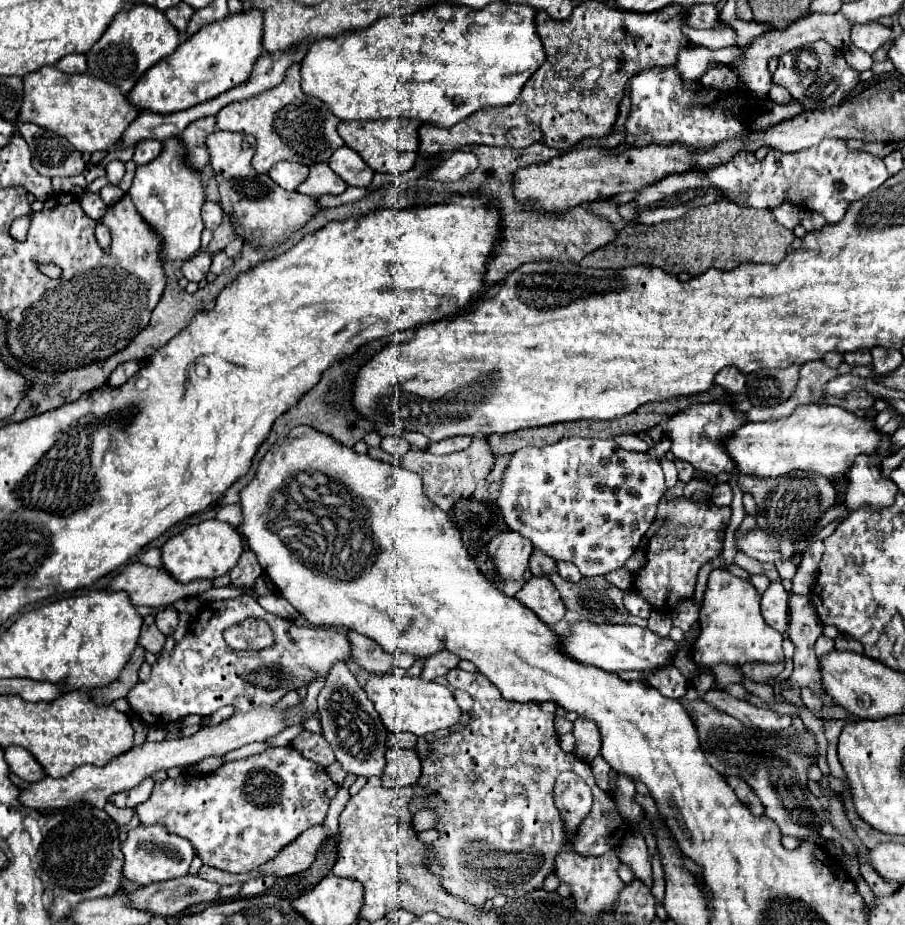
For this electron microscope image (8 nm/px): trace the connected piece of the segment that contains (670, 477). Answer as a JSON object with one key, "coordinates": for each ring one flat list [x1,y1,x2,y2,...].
{"coordinates":[[663,458,663,460,661,460,661,468,663,468,663,472,665,472,665,486,667,486,667,488,675,486,675,482,677,482,677,468,675,468,675,464,673,464,671,460]]}

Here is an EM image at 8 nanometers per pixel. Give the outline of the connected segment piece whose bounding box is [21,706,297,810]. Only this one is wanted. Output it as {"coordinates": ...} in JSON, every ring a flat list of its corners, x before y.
{"coordinates":[[257,706,249,712,235,712,229,720,223,720,217,726,201,726,199,732,187,736,187,738,175,738,175,740,163,740,163,742,151,742,145,740,141,746,133,746,131,750,123,752,121,756,113,758,105,766,81,766,75,768,71,774,65,778,45,778,37,784,31,784,27,790,21,794,21,802,29,808,45,810,45,808,65,808,75,802,93,802,97,808,103,808,109,800,109,796,135,788,141,784,145,778,153,776,159,770,169,770,169,768,191,768,197,762,201,762,207,756,223,756,231,750,237,750,245,744,257,742,257,740,267,740,277,736,281,730,287,728,287,716,289,712,297,706,287,706,283,710,277,710,277,706]]}

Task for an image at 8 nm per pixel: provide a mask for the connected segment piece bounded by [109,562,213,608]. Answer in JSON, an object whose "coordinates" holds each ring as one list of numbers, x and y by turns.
{"coordinates":[[139,562,129,564,117,574,109,590,125,590,135,606,153,606,165,608,181,598,197,596,213,588,213,580,193,580,189,584,179,582,177,578,169,576,163,568,149,568]]}

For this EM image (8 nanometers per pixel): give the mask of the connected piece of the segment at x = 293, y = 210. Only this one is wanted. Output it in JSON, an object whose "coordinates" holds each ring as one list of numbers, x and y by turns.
{"coordinates":[[215,130,207,136,207,150,211,156,211,168,221,194,221,208,229,216,233,230,251,246,275,248,291,238,299,228,303,228,321,210,317,198,299,194,295,190,285,190,275,184,267,174,257,172,251,166,255,154,255,140,249,134,235,134,225,130]]}

